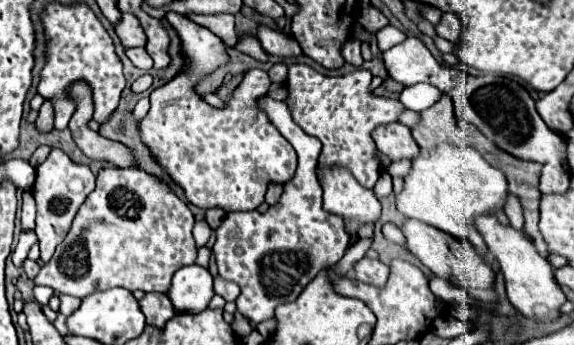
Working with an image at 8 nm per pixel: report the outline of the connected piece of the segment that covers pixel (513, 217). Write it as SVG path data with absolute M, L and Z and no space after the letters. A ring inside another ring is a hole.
M509 195L507 199L507 205L505 205L505 215L509 217L511 221L511 227L515 229L523 229L523 207L521 207L521 201L517 195Z

